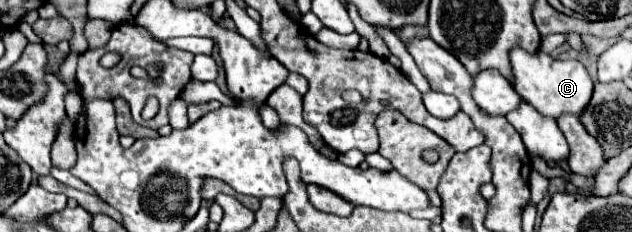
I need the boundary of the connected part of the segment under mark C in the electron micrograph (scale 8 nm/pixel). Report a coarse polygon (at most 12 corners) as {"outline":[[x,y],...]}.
{"outline":[[509,54],[515,92],[543,116],[581,114],[593,82],[579,60]]}

